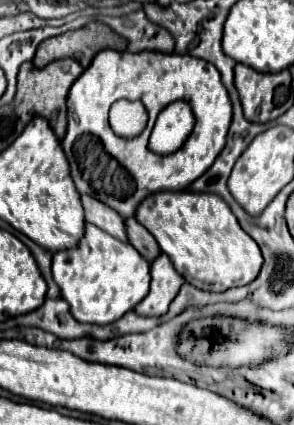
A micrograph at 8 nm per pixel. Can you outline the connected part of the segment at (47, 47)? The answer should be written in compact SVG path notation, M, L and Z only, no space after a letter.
M94 20L84 28L44 40L34 56L34 66L44 68L48 62L54 62L60 58L74 58L76 62L82 64L82 68L86 68L92 62L94 54L106 48L122 52L126 50L126 40L114 34L102 22Z

